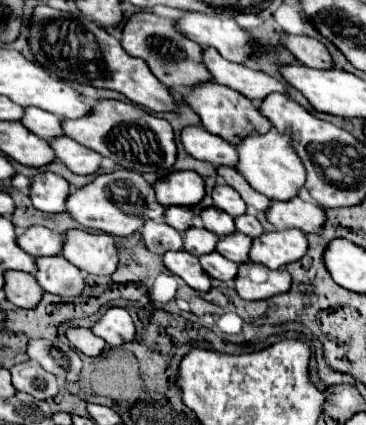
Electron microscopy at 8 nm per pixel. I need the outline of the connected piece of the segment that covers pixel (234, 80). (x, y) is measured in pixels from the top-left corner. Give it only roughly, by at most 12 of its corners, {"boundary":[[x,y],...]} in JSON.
{"boundary":[[203,47],[203,63],[215,83],[263,101],[285,93],[275,77],[231,63],[213,47]]}

